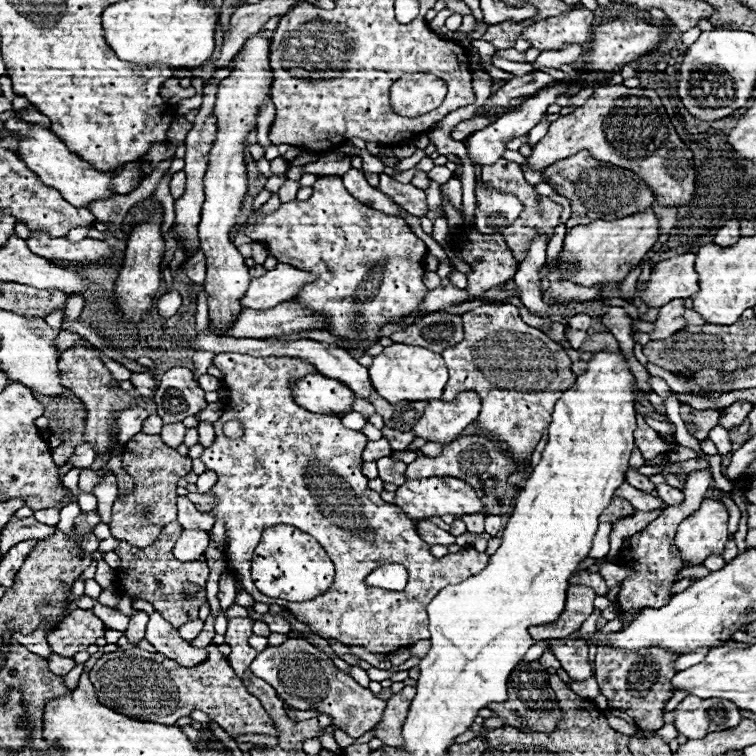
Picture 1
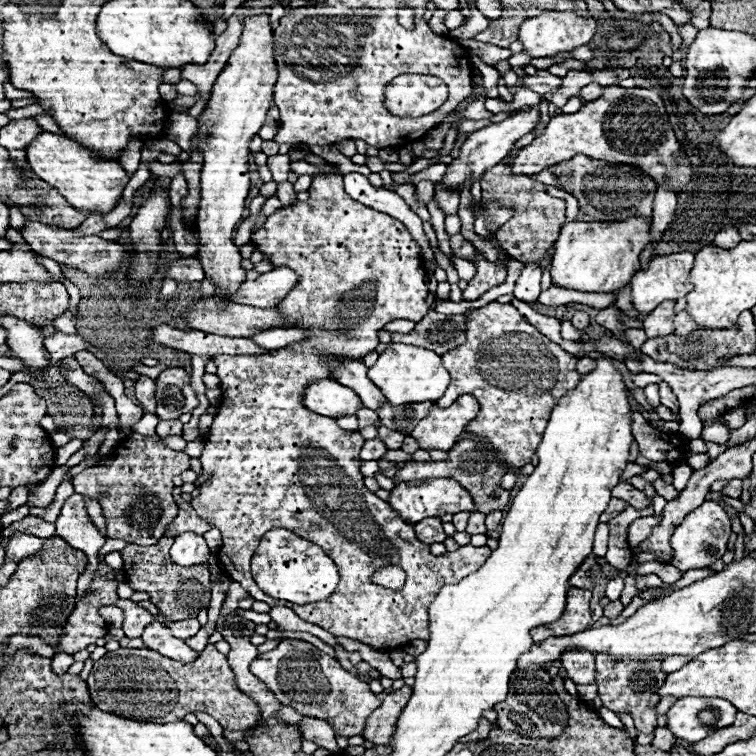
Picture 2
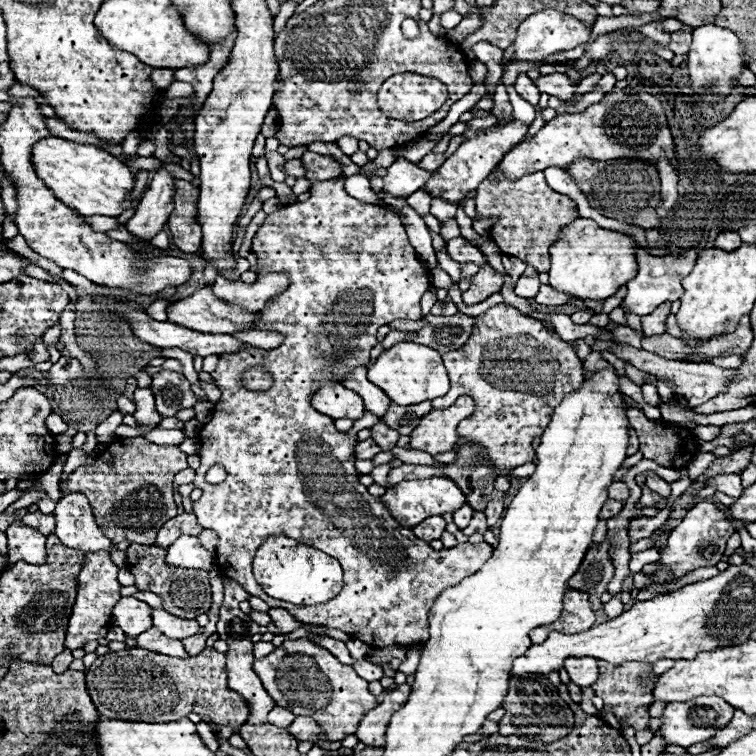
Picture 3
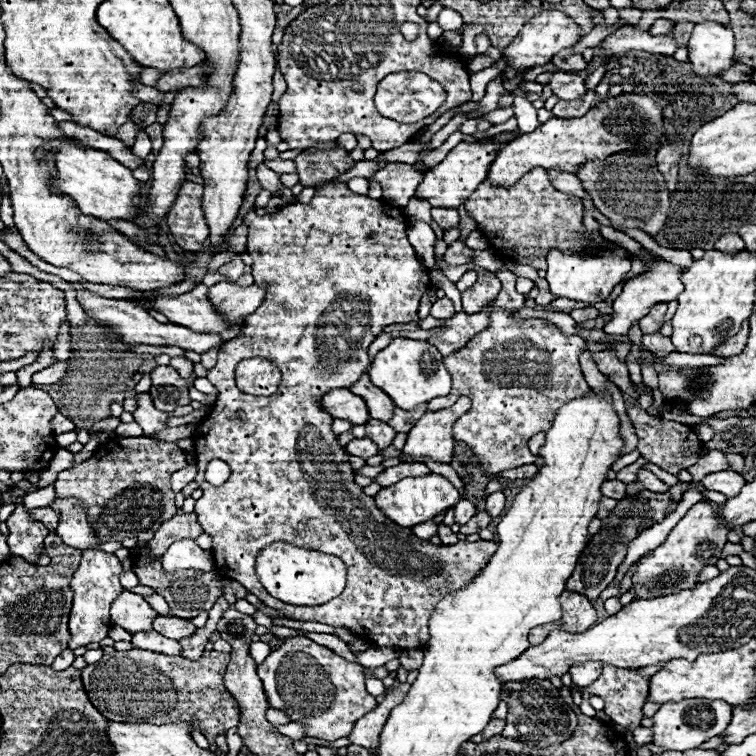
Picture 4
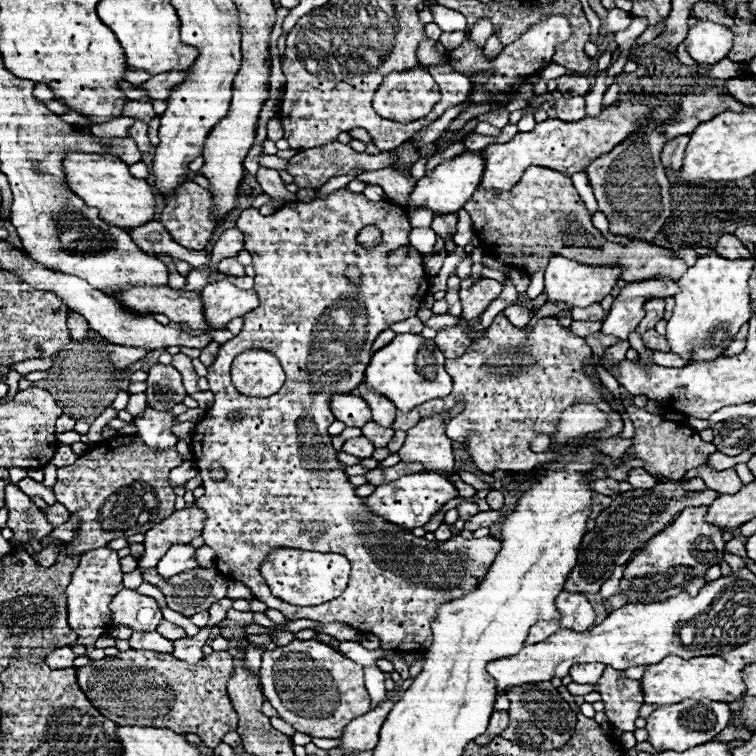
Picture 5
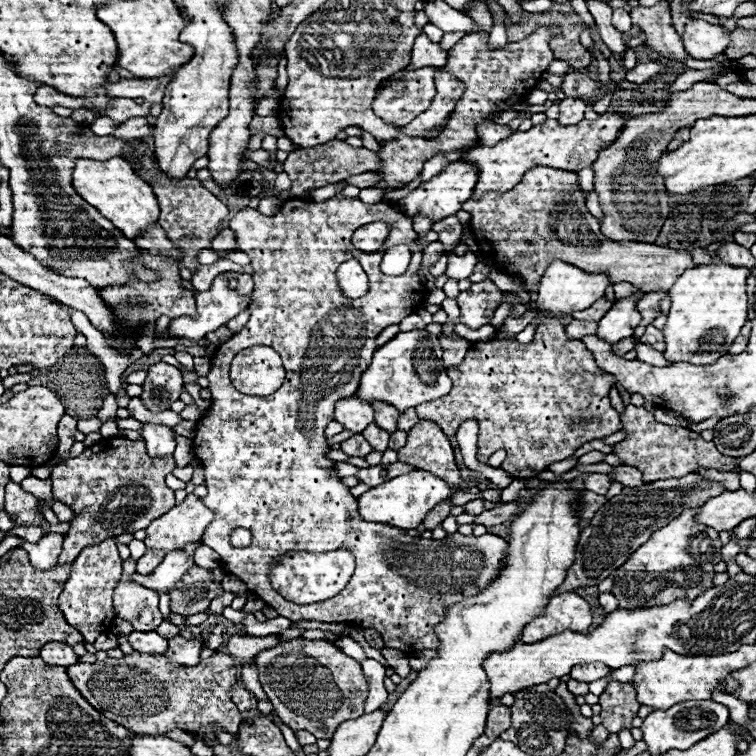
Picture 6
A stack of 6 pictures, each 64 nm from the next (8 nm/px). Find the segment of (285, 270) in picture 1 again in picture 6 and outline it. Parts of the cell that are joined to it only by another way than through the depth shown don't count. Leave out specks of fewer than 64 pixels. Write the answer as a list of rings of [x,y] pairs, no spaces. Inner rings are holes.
[[[216,276],[212,288],[208,292],[196,294],[196,316],[180,316],[170,320],[168,332],[172,336],[180,336],[186,340],[202,340],[208,332],[214,332],[228,320],[232,320],[238,312],[250,306],[250,294],[240,296],[232,288],[228,288],[228,280]]]

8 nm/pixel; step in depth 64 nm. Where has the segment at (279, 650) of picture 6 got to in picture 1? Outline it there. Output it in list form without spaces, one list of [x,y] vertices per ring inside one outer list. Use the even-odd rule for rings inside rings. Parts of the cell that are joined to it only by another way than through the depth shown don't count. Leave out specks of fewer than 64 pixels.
[[[288,638],[280,646],[268,646],[250,664],[254,676],[266,680],[276,694],[296,710],[316,710],[332,716],[332,724],[342,728],[348,736],[358,738],[380,722],[386,700],[376,698],[368,688],[360,686],[352,676],[340,672],[334,662],[316,646],[302,638]],[[326,676],[326,684],[324,684]]]

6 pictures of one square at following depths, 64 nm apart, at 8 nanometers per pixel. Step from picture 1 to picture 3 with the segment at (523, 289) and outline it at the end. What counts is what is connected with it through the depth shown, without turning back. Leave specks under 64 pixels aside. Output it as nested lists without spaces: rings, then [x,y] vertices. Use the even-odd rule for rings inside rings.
[[[520,276],[520,280],[516,282],[516,294],[518,296],[524,296],[524,298],[534,298],[536,292],[540,288],[540,282],[538,278],[526,278],[526,276]]]

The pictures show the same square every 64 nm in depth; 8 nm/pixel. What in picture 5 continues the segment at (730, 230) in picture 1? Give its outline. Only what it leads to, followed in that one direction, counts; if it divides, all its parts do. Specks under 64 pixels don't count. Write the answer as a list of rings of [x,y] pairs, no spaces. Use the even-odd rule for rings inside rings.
[[[724,234],[724,236],[718,240],[718,244],[716,244],[714,250],[716,250],[720,256],[728,258],[728,260],[738,260],[738,258],[750,258],[750,260],[752,260],[750,250],[748,250],[734,234]]]

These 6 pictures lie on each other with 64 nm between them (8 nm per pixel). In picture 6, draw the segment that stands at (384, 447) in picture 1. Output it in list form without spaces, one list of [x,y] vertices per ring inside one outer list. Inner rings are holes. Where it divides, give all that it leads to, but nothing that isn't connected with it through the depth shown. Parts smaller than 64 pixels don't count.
[[[356,434],[356,436],[348,438],[348,440],[342,440],[342,442],[340,442],[340,450],[342,450],[346,456],[360,456],[360,458],[364,458],[366,454],[372,452],[370,444],[364,440],[362,434]]]

